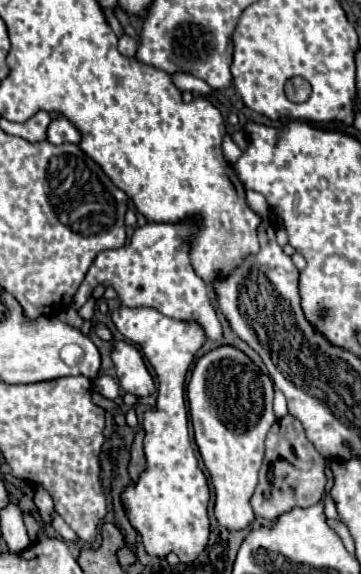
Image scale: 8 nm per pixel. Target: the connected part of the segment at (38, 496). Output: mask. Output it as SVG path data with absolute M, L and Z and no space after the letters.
M33 487L33 499L35 499L35 505L41 513L41 519L45 523L49 523L49 515L53 511L53 499L51 499L49 491L45 487Z

